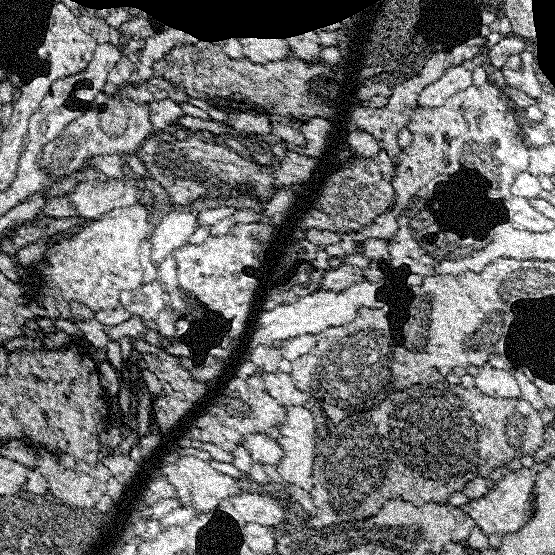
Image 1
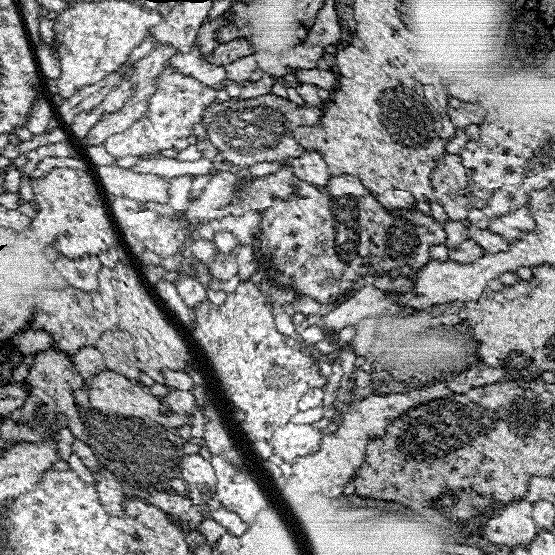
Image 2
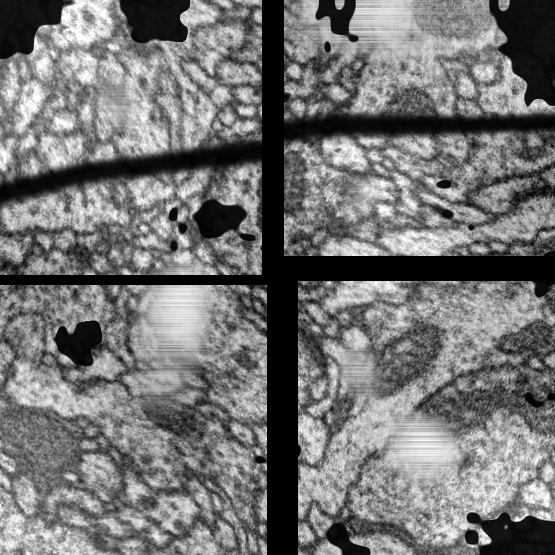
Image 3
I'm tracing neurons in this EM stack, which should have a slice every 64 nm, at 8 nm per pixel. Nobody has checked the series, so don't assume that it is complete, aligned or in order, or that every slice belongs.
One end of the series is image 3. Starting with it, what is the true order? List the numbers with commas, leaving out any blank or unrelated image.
3, 2, 1

